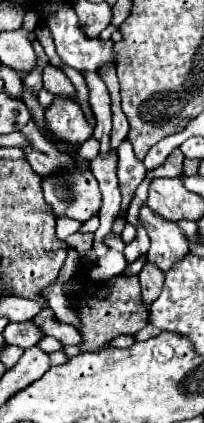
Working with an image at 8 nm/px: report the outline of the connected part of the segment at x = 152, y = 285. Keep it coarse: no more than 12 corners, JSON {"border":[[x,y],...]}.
{"border":[[145,262],[139,272],[143,300],[151,306],[161,292],[165,274]]}

